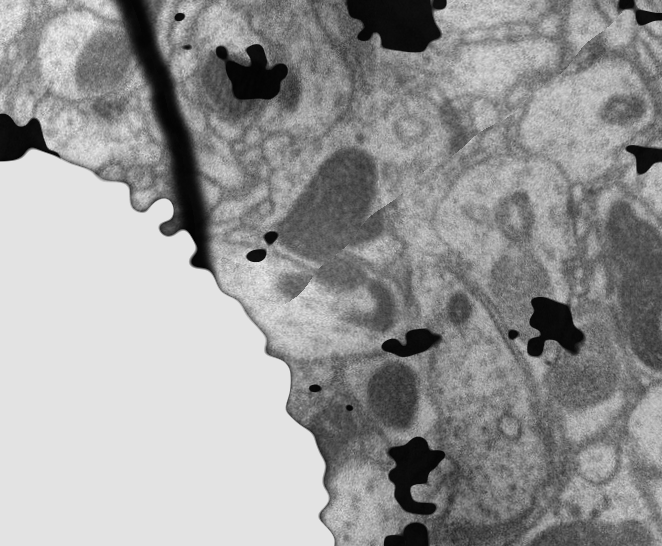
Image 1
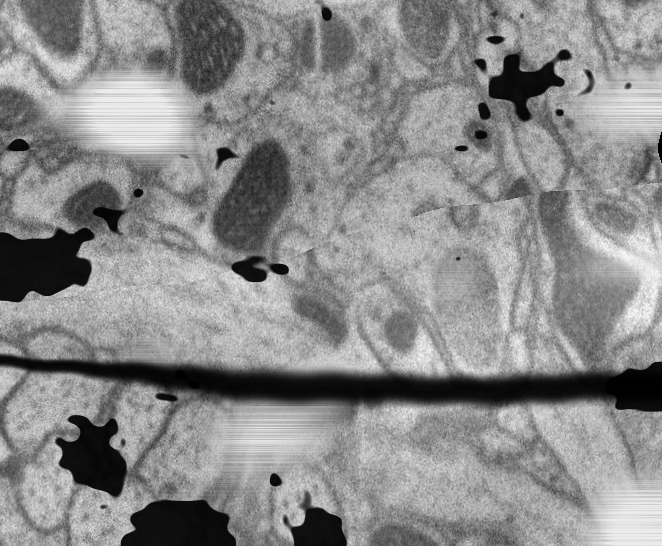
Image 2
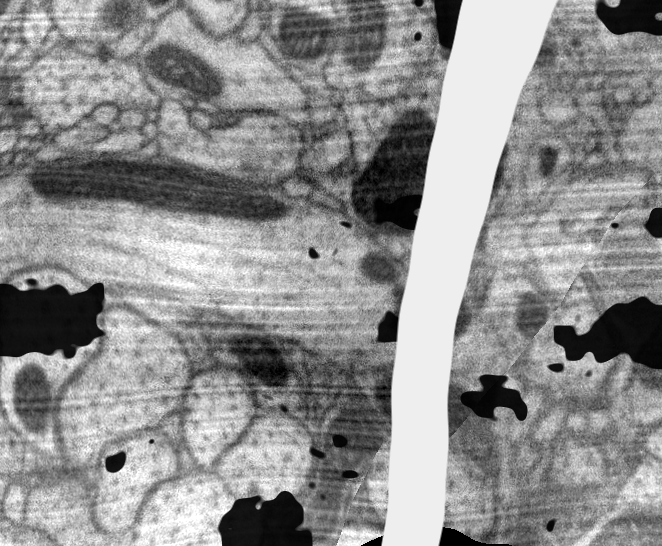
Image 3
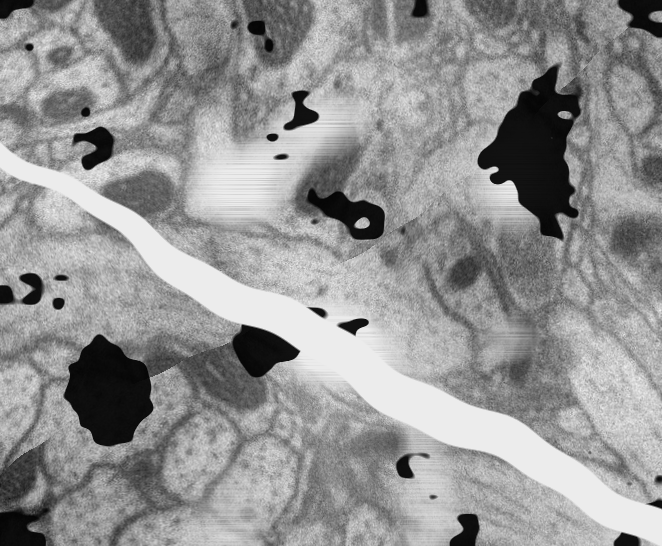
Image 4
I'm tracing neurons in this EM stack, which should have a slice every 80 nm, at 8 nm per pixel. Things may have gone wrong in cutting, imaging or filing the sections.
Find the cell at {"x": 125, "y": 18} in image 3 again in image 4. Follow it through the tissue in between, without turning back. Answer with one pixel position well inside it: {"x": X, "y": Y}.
{"x": 7, "y": 75}

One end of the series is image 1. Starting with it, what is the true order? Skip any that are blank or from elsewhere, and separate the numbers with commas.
1, 3, 2, 4

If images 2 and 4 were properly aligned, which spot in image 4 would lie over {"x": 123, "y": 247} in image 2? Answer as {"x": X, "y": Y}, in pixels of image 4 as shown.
{"x": 191, "y": 233}

